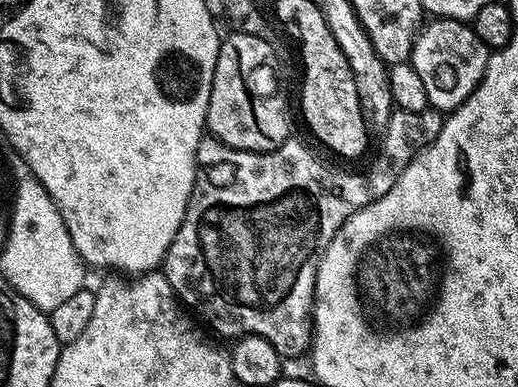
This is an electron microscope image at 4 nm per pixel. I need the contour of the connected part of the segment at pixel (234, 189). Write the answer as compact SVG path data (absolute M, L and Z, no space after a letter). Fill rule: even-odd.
M432 107L423 111L403 111L394 108L389 122L386 123L380 134L380 137L382 136L381 154L374 159L373 166L366 173L353 174L348 173L345 169L332 169L331 166L324 165L319 158L313 157L312 151L303 142L296 141L296 139L284 141L282 145L269 153L248 153L242 149L232 149L230 145L223 144L212 135L202 136L197 148L198 167L193 184L193 194L189 196L183 223L175 235L171 247L165 253L163 262L163 272L171 283L178 301L186 310L196 314L202 322L205 320L214 329L214 331L212 330L214 334L222 333L223 336L229 337L228 339L259 335L263 339L267 339L267 343L271 343L271 347L275 347L275 351L279 351L282 358L297 357L301 352L302 356L310 348L313 339L313 292L321 252L327 247L327 243L331 243L331 239L335 239L335 231L339 231L339 227L343 227L343 223L347 223L347 219L351 219L351 215L355 215L355 211L367 207L375 199L379 199L383 195L387 195L387 191L391 191L391 187L397 182L401 172L413 162L414 157L437 138L439 131L445 125L445 119L446 114L442 113L440 109Z

